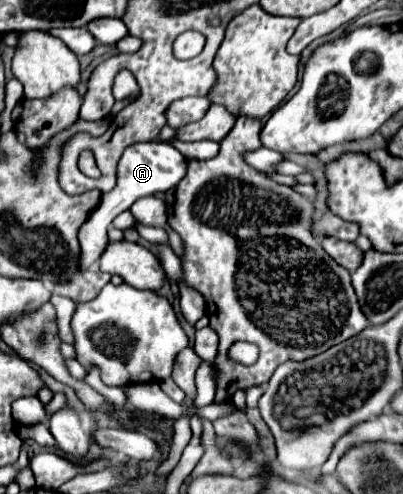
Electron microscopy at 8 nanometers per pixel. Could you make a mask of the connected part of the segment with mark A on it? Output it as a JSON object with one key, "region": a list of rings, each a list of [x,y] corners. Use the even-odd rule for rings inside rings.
{"region":[[[163,141],[129,145],[129,149],[125,149],[117,167],[117,185],[109,193],[101,195],[99,205],[93,209],[89,219],[79,229],[79,247],[81,247],[79,269],[81,271],[89,269],[101,257],[101,249],[105,249],[105,241],[109,241],[107,229],[121,211],[129,209],[141,197],[149,197],[153,193],[165,193],[173,189],[185,177],[185,173],[187,173],[187,159],[171,145]]]}

